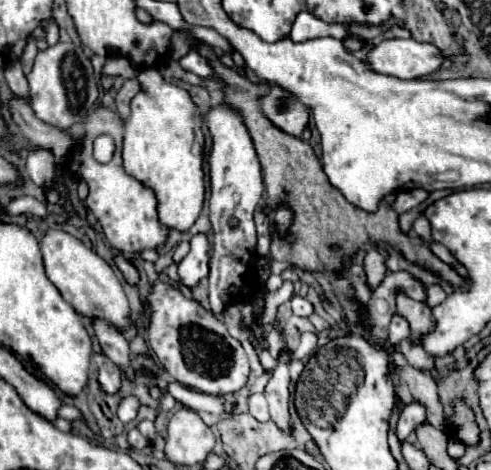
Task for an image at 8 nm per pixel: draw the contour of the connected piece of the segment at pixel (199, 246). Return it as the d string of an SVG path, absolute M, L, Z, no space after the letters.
M195 234L191 238L191 252L179 262L179 282L189 290L209 274L209 242L205 234Z

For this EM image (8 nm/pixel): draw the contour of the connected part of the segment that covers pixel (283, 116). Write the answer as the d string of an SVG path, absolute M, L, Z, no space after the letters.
M273 86L269 94L259 98L263 114L273 126L291 136L301 136L309 122L309 110L291 92L281 86Z

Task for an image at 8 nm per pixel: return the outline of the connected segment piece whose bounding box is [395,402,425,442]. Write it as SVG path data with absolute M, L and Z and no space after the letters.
M411 402L411 404L401 412L401 416L399 416L399 422L397 422L397 428L395 428L397 438L403 442L403 440L415 430L415 426L417 426L419 422L423 422L423 420L425 420L425 410L423 410L423 406L419 406L417 402Z

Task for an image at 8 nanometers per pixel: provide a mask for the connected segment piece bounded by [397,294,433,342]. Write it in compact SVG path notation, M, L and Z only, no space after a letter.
M397 294L397 314L405 316L411 326L411 340L419 342L419 336L433 328L433 316L427 304L415 302L405 294Z

